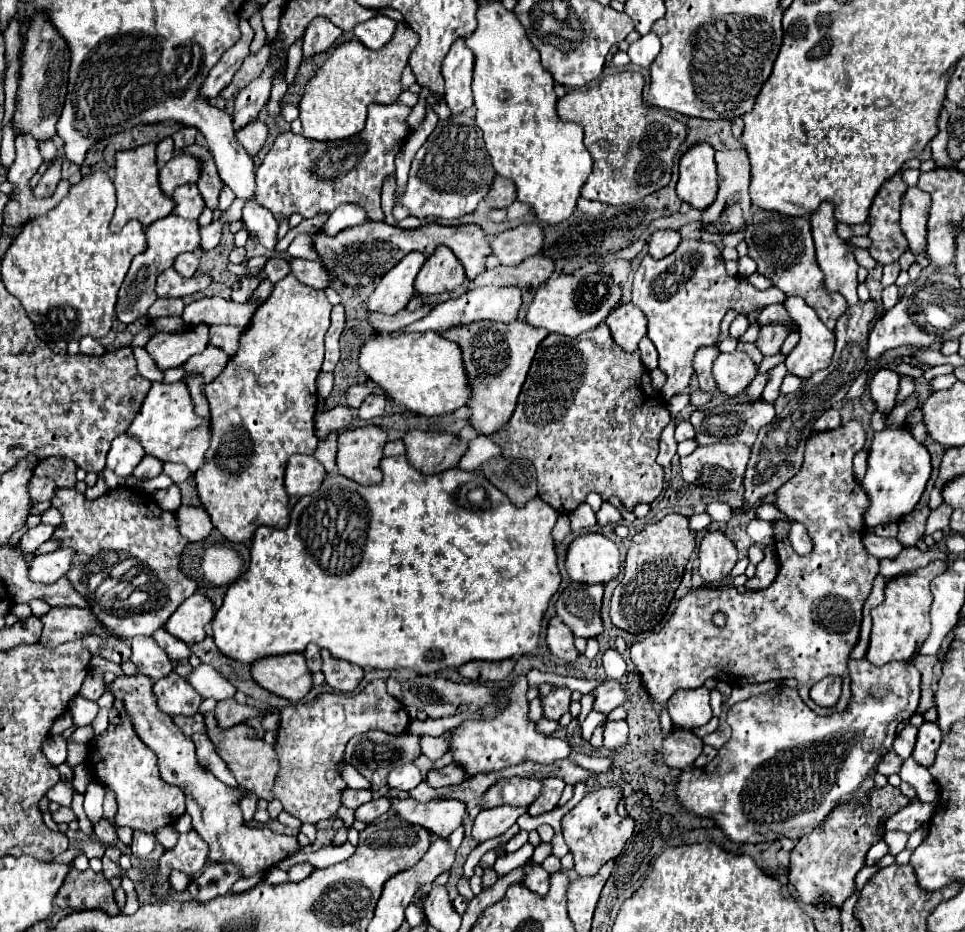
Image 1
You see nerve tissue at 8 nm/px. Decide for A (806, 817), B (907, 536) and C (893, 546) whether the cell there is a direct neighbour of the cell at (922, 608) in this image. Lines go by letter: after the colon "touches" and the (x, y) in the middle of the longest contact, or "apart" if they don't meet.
A: touches (886, 663)
B: apart
C: apart

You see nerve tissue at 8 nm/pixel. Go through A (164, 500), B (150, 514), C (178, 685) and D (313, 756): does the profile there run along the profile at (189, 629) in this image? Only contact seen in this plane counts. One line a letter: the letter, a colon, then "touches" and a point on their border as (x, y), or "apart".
A: apart
B: touches (178, 607)
C: apart
D: apart

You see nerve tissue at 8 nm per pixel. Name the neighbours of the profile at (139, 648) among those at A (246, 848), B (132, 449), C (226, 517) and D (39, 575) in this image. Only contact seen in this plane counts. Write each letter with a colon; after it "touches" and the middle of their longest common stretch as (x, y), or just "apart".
A: touches (146, 676)
B: apart
C: apart
D: apart

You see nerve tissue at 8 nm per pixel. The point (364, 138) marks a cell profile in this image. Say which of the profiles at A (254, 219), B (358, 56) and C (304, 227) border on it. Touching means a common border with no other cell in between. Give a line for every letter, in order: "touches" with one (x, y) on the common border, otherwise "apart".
A: touches (266, 208)
B: touches (353, 134)
C: touches (316, 213)

